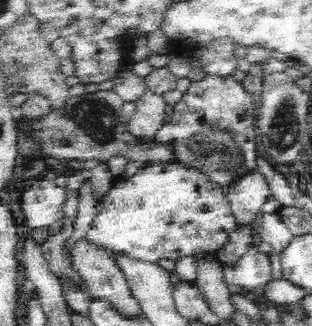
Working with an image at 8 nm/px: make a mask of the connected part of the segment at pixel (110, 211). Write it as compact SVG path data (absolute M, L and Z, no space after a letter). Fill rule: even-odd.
M157 161L156 163L149 163L149 165L146 165L131 177L119 177L116 179L114 188L100 201L100 212L98 212L98 216L96 216L96 219L92 222L91 230L86 234L85 240L91 244L91 246L98 247L99 250L104 250L109 257L113 259L115 259L116 256L128 256L128 258L132 258L133 260L157 264L162 259L176 261L180 256L194 257L201 253L216 254L216 252L228 242L230 234L237 226L227 195L220 188L217 188L216 185L212 185L212 182L208 182L208 175L194 168L185 167L180 163L162 163L161 161Z

